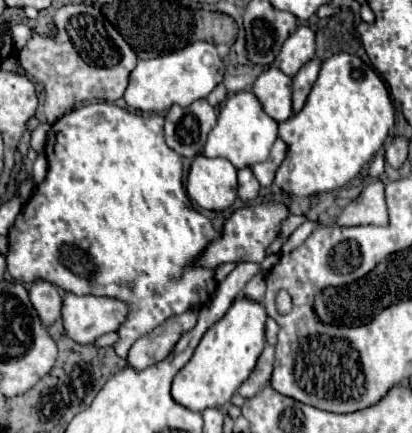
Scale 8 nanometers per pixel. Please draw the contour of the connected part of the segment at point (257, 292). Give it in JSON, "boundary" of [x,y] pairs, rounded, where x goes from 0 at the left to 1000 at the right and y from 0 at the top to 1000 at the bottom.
{"boundary":[[[633,633],[614,637],[614,642],[600,651],[600,661],[590,665],[590,679],[595,679],[600,688],[609,688],[609,693],[633,697],[633,693],[638,693],[638,679],[643,679],[643,647],[638,647],[638,637],[633,637]]]}

